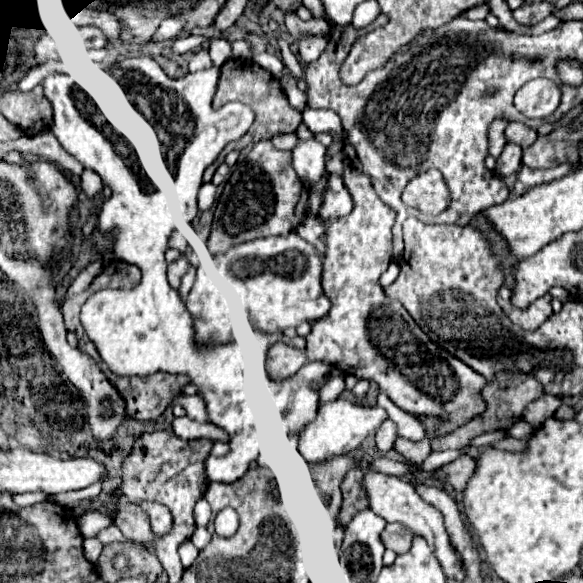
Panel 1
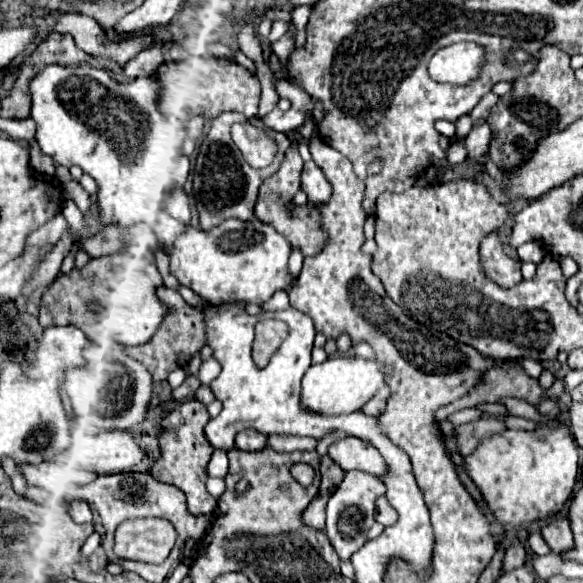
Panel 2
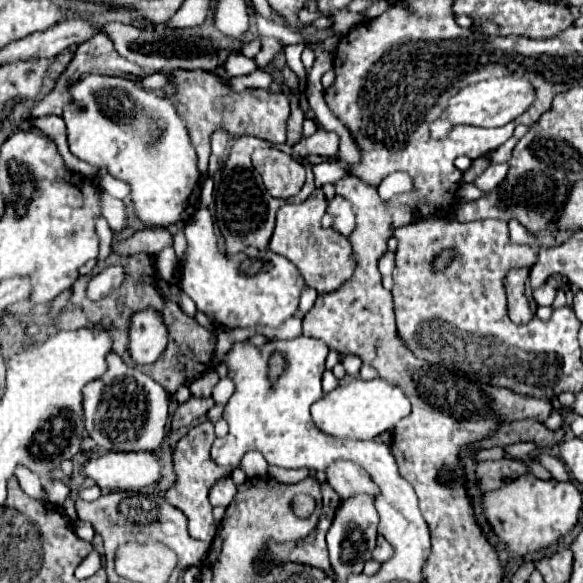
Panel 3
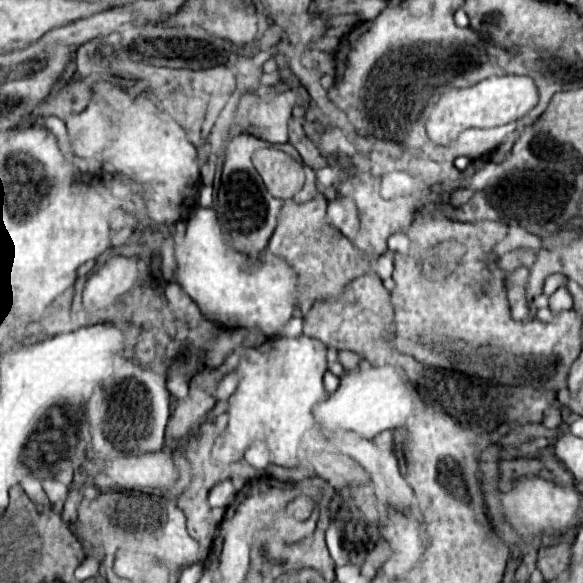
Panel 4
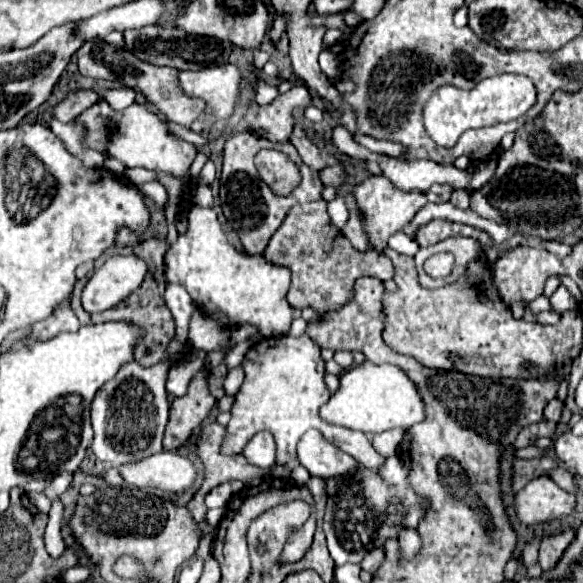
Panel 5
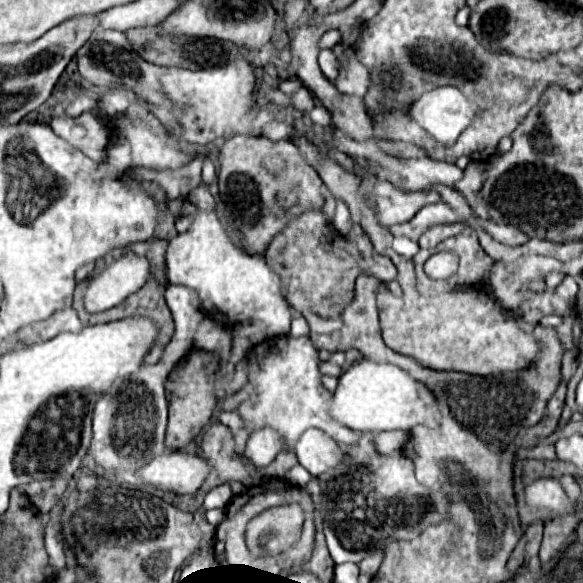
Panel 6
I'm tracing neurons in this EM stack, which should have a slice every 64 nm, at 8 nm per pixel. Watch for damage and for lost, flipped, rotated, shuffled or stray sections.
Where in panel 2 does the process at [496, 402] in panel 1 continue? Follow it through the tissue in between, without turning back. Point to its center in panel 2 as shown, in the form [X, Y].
[497, 385]

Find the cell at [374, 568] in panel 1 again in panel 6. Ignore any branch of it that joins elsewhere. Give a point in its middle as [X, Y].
[364, 510]

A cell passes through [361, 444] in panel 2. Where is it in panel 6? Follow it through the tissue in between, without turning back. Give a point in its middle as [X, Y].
[317, 452]

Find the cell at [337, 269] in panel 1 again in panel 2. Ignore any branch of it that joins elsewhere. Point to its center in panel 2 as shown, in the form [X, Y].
[338, 288]

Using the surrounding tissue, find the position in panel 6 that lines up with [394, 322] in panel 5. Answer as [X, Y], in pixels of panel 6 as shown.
[394, 322]

